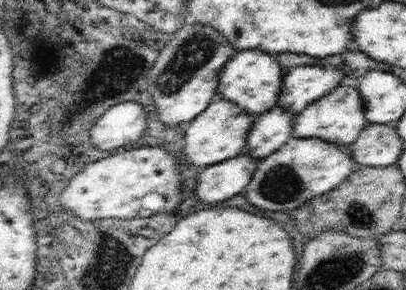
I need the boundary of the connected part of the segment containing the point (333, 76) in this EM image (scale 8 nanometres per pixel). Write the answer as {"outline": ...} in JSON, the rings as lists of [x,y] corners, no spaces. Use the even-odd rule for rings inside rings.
{"outline":[[[301,65],[290,68],[282,79],[280,96],[276,105],[288,107],[293,114],[300,114],[309,104],[341,84],[343,73],[335,67]]]}

